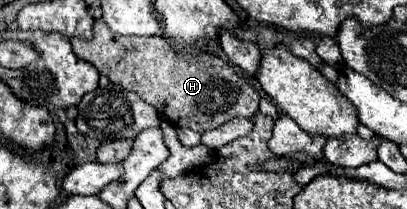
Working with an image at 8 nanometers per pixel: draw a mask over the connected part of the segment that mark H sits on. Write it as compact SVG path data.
M95 20L93 26L95 36L91 40L83 40L81 36L71 38L73 52L83 58L85 62L91 62L101 74L105 74L111 82L121 84L125 90L139 92L139 96L157 108L161 118L167 118L173 126L185 126L191 128L199 134L211 128L219 128L231 118L251 118L259 106L259 92L255 90L253 84L245 76L241 76L231 64L227 64L223 58L207 52L177 52L167 38L163 36L149 36L149 38L139 38L139 36L119 36L107 28L103 20Z

